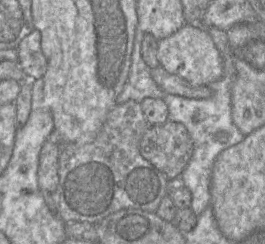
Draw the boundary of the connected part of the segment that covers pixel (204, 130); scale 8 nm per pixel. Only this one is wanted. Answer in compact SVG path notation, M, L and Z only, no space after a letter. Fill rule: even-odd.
M216 27L206 28L223 60L223 75L220 79L208 84L212 95L205 99L191 99L179 95L166 94L164 101L168 106L168 121L182 123L193 141L193 155L186 168L180 175L180 179L191 192L191 210L198 217L211 203L210 182L214 162L217 156L224 150L240 143L244 135L235 126L231 112L231 88L236 76L234 58L226 31ZM219 132L225 132L228 141L219 143L215 136Z

